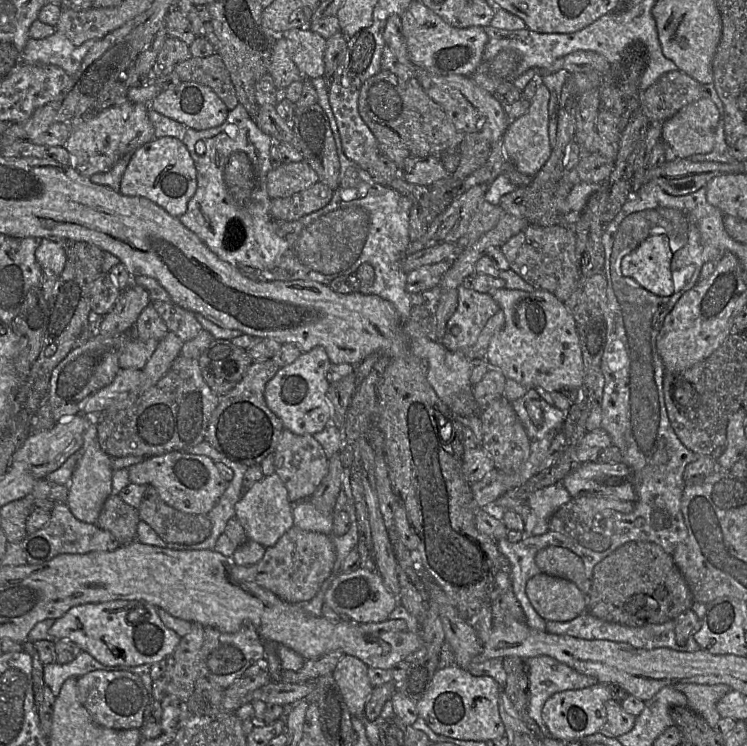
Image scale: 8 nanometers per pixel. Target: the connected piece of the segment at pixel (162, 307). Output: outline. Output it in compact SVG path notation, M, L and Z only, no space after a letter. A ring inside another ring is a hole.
M153 301L152 305L167 325L168 330L175 333L183 342L195 338L204 330L193 312L172 301Z

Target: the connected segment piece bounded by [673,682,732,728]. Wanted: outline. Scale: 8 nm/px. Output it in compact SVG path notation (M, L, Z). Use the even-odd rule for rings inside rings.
M678 682L673 687L688 699L687 707L702 716L714 728L721 719L716 705L731 689L726 684L696 684Z

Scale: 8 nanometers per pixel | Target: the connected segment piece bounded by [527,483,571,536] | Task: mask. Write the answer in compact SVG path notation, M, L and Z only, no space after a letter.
M561 483L539 489L528 497L528 504L535 515L536 524L532 535L545 534L549 529L551 516L571 500L571 496Z

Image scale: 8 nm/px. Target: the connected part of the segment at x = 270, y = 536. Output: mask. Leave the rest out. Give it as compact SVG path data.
M275 472L255 482L236 503L235 516L243 525L249 540L256 541L265 548L274 546L294 526L293 503L279 475Z

